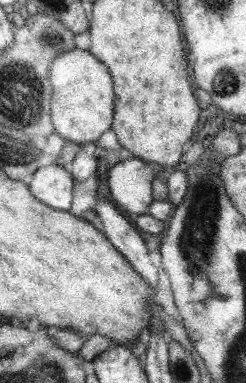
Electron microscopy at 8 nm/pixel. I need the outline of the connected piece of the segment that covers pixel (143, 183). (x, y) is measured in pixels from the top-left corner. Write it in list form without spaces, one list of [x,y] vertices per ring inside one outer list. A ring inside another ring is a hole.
[[[130,158],[116,163],[109,170],[108,186],[116,205],[126,212],[128,216],[148,214],[149,206],[155,201],[153,196],[153,180],[157,169],[151,164],[140,160],[140,158]]]

